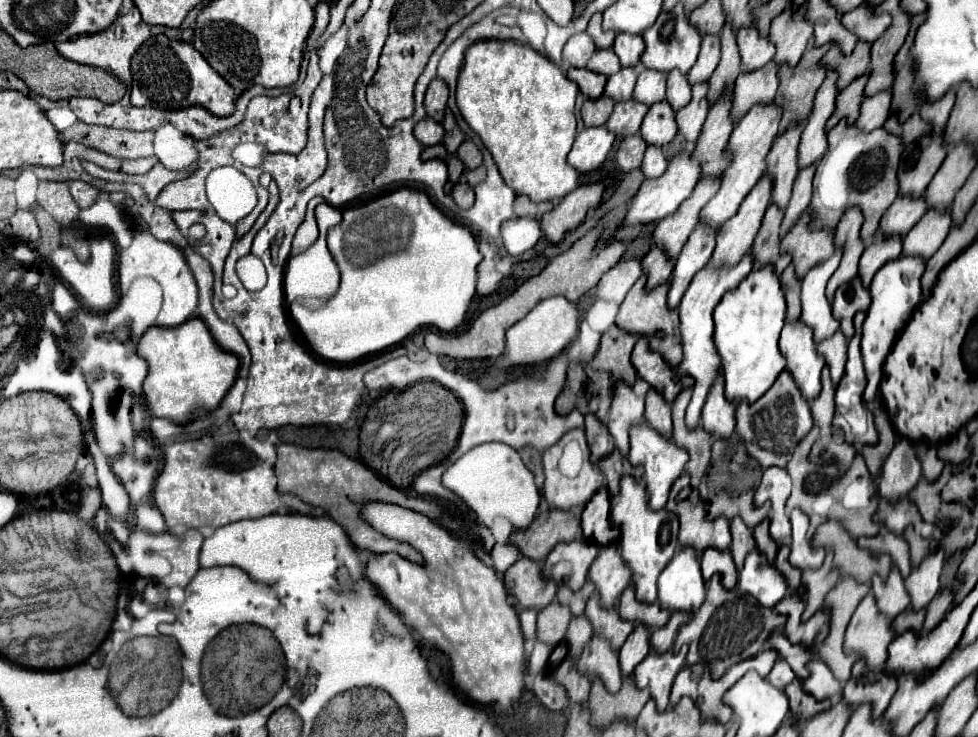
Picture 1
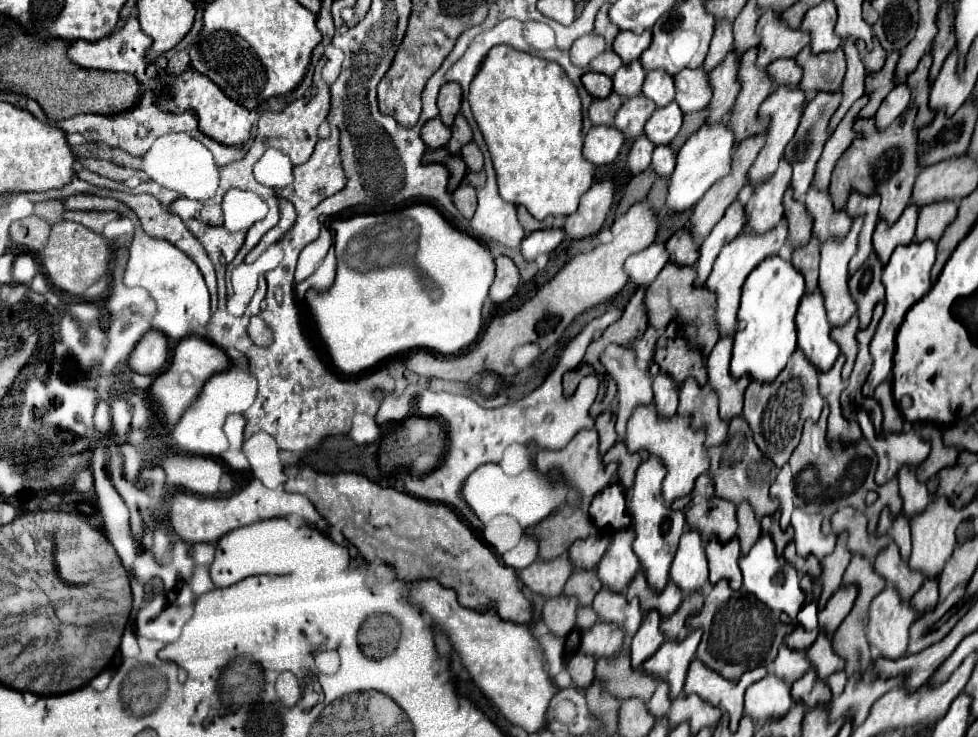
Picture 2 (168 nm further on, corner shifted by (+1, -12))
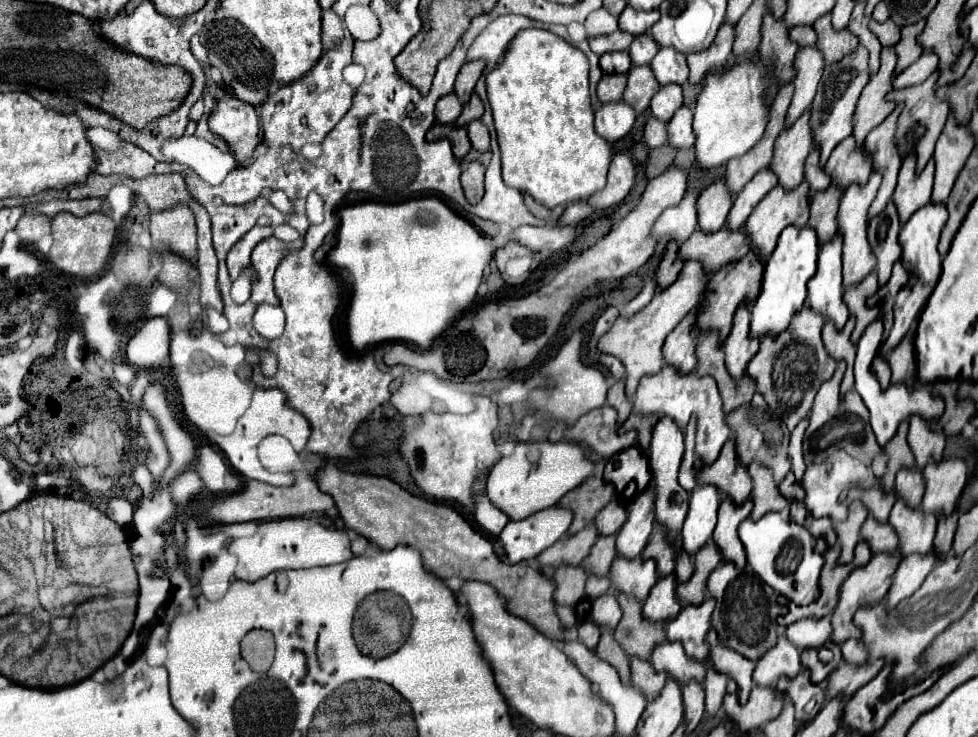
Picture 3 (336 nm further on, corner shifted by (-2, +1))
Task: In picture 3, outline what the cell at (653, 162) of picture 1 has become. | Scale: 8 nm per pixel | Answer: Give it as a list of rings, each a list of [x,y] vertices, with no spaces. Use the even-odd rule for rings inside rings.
[[[681,106],[675,116],[671,118],[669,126],[669,144],[677,148],[689,148],[695,144],[695,132],[693,132],[693,110],[687,106]]]

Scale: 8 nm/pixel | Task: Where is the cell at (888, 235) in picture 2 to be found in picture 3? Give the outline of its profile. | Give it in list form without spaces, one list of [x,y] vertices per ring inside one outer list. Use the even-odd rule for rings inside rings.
[[[915,154],[903,160],[901,172],[899,172],[899,182],[893,194],[893,200],[897,204],[901,224],[909,220],[913,212],[923,208],[927,200],[931,200],[931,190],[933,190],[933,174],[935,174],[935,160],[931,158],[927,166],[917,172],[917,160]]]

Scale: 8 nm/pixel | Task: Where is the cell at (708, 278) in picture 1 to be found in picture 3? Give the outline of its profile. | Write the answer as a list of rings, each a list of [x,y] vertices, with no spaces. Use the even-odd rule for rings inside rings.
[[[803,180],[793,190],[785,190],[783,186],[777,186],[771,192],[767,192],[767,196],[763,196],[763,200],[755,206],[753,214],[745,222],[747,236],[751,238],[751,250],[759,250],[763,254],[763,258],[767,260],[767,256],[771,256],[771,252],[775,248],[775,240],[779,238],[779,232],[783,232],[783,228],[787,228],[789,224],[805,226],[809,220],[809,198],[811,198],[811,192],[809,192],[807,180]]]

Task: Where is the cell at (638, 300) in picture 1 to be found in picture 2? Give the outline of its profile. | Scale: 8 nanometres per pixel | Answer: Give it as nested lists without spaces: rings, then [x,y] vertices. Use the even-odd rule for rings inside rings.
[[[668,263],[658,277],[652,281],[652,285],[646,289],[644,297],[644,311],[648,315],[648,325],[654,329],[660,329],[672,321],[678,323],[680,335],[688,341],[688,345],[706,359],[706,355],[712,351],[712,347],[718,341],[718,333],[712,319],[712,293],[708,293],[704,287],[692,287],[692,281],[696,277],[694,267],[676,267],[674,263]]]

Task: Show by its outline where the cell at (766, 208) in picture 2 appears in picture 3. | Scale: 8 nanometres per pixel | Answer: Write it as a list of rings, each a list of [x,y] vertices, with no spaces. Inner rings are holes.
[[[805,110],[803,116],[787,126],[775,142],[775,156],[769,168],[779,176],[779,184],[783,188],[797,188],[803,182],[805,160],[813,150],[809,118],[811,110]]]

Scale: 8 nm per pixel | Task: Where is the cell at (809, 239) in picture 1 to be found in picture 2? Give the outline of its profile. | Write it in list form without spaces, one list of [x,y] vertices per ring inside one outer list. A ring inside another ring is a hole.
[[[810,187],[806,205],[808,213],[812,213],[812,221],[816,221],[816,225],[812,225],[812,237],[816,237],[820,243],[824,243],[828,237],[844,237],[844,233],[848,233],[852,219],[844,211],[836,213],[832,209],[828,191],[816,191]]]

